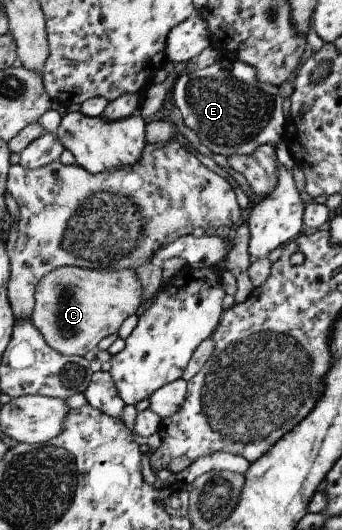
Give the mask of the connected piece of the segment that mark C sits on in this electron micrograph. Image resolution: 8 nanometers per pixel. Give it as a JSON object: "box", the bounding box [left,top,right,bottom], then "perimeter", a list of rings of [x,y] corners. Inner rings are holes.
{"box":[30,267,142,355],"perimeter":[[[60,267],[45,274],[36,285],[30,324],[40,332],[45,345],[59,355],[84,354],[97,347],[97,343],[117,333],[125,318],[135,315],[142,304],[142,285],[133,269],[107,271]]]}

